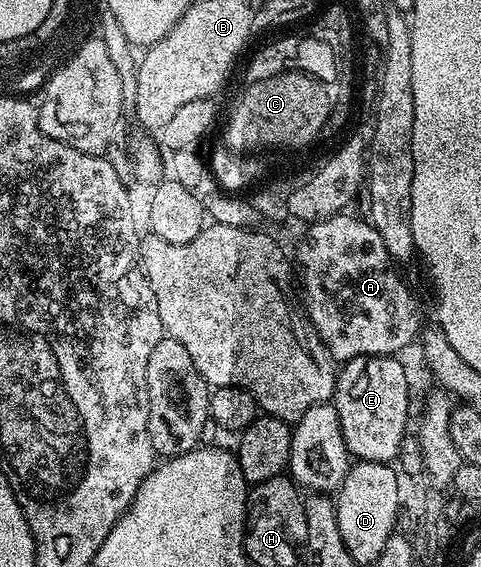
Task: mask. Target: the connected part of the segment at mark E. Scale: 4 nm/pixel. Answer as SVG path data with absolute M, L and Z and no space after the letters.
M363 355L347 360L339 368L336 392L330 402L338 409L338 421L342 425L342 437L353 460L366 463L391 464L397 458L408 430L408 375L399 358L390 355Z

